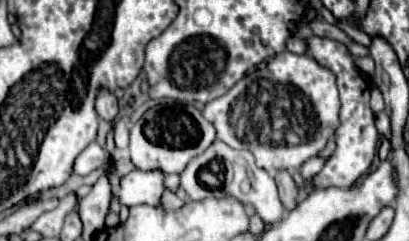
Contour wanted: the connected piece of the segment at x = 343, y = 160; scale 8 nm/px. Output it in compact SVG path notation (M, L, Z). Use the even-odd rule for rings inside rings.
M309 37L307 41L307 55L311 59L315 59L321 67L333 71L335 79L337 79L337 89L339 89L339 97L341 97L341 111L339 111L339 121L341 125L335 129L333 133L333 141L335 141L335 151L333 155L325 161L323 169L313 177L311 185L315 189L325 189L325 187L341 187L341 189L349 189L355 185L355 181L365 175L373 163L373 157L377 153L377 127L375 127L375 115L369 107L369 93L371 93L371 77L365 75L361 69L355 67L353 63L353 55L347 49L347 45L335 41L335 39L327 39L327 37Z

